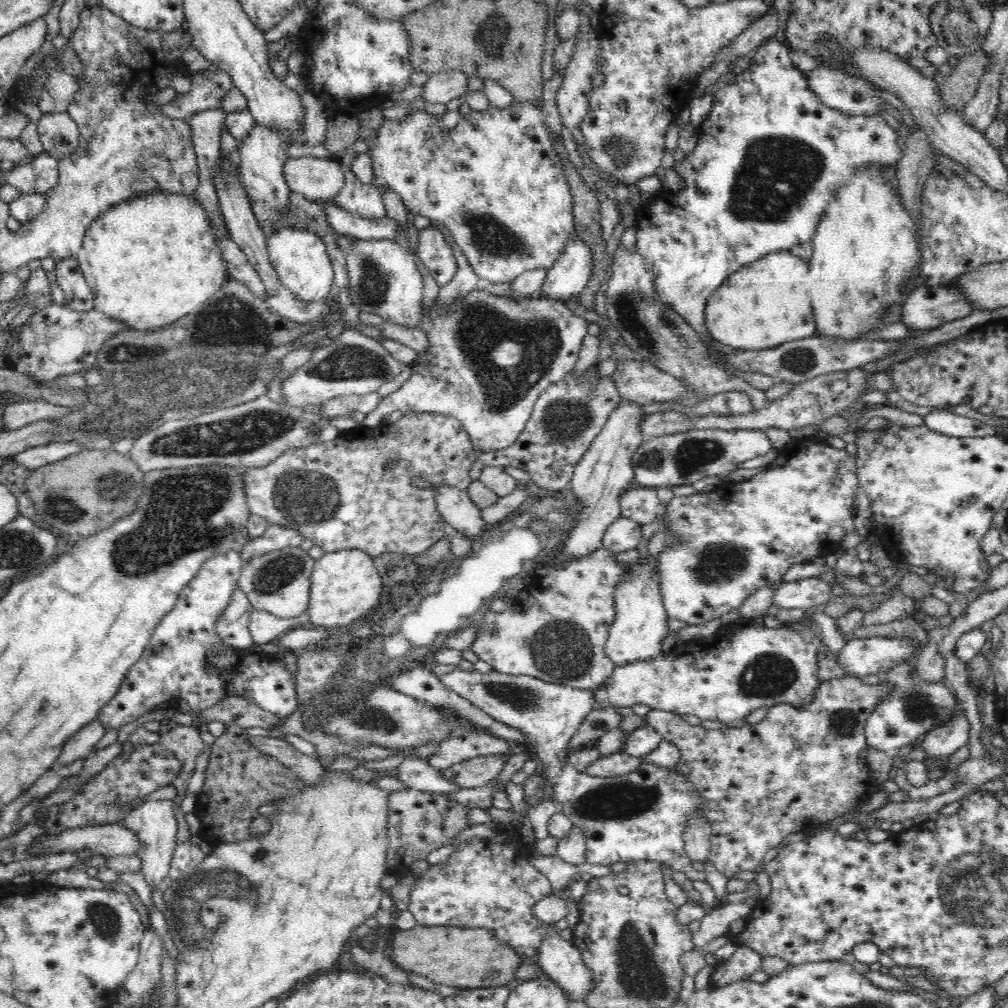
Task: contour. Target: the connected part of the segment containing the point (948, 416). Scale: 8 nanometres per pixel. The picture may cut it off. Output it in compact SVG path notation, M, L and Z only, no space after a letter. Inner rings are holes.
M945 409L931 411L923 420L928 428L954 437L983 437L997 431L997 427Z

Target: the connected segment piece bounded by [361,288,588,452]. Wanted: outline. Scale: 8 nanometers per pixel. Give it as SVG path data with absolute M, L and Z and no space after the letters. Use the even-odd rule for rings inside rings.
M477 288L454 301L446 314L441 314L435 303L428 310L422 309L419 328L427 334L429 341L425 351L410 364L412 375L409 381L382 397L378 406L361 421L361 428L380 426L384 418L397 411L445 414L462 423L478 452L502 450L516 442L540 393L575 368L582 339L588 334L587 322L572 312L564 301L537 296L514 301L506 295L497 296Z

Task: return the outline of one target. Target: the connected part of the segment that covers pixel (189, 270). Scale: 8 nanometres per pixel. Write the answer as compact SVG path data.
M154 192L115 204L87 228L76 257L94 295L94 309L134 330L159 330L174 324L204 304L225 281L230 281L211 222L204 207L190 194Z

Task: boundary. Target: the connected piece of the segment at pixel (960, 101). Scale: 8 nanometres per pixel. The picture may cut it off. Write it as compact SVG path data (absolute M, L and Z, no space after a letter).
M982 48L980 50L972 56L968 53L960 57L950 76L946 77L943 84L938 85L937 90L946 109L962 112L965 104L974 98L978 84L986 72L986 66L990 64L988 55Z

